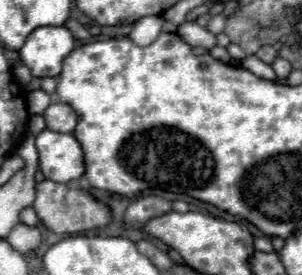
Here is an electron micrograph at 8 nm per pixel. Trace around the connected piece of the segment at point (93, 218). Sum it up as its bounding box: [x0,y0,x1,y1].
[32,179,110,235]

